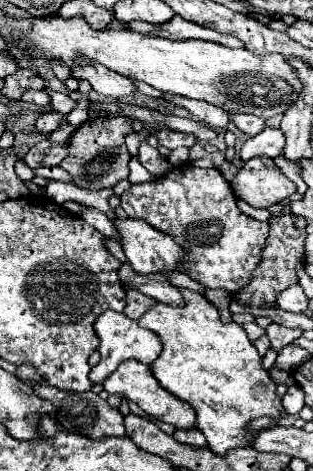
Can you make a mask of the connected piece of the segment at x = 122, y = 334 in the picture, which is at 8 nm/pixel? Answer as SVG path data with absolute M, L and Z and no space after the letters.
M105 311L97 317L95 325L93 325L97 337L99 337L99 353L101 353L101 361L91 369L89 373L89 379L93 381L93 384L102 384L115 369L121 361L127 361L127 359L137 359L141 363L147 363L151 365L159 353L161 353L161 341L155 333L149 333L147 329L139 327L137 321L125 317L123 313L117 313L117 311Z

